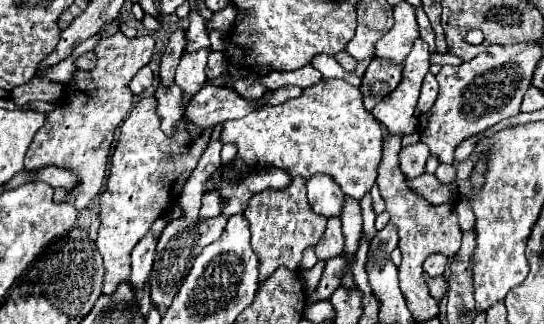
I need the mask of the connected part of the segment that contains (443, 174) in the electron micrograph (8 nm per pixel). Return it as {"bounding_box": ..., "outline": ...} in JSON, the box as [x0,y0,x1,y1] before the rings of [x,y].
{"bounding_box":[435,163,457,185],"outline":[[[439,163],[437,171],[435,171],[435,177],[437,177],[441,183],[451,185],[451,183],[455,181],[455,177],[457,177],[457,169],[455,169],[455,165],[449,165],[449,163]]]}

